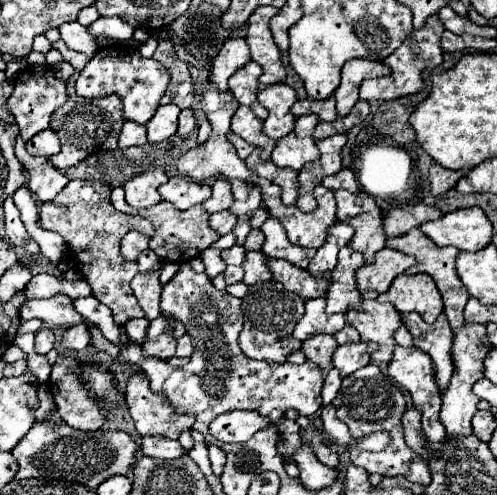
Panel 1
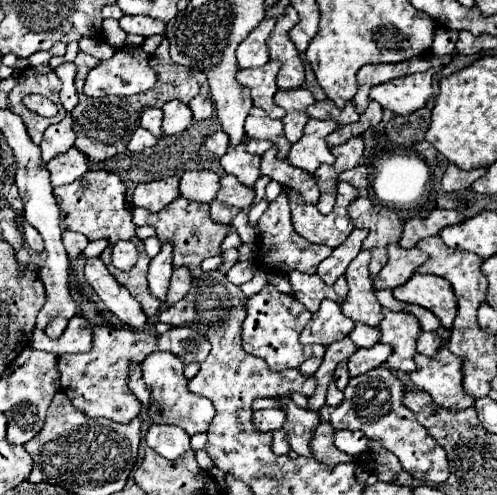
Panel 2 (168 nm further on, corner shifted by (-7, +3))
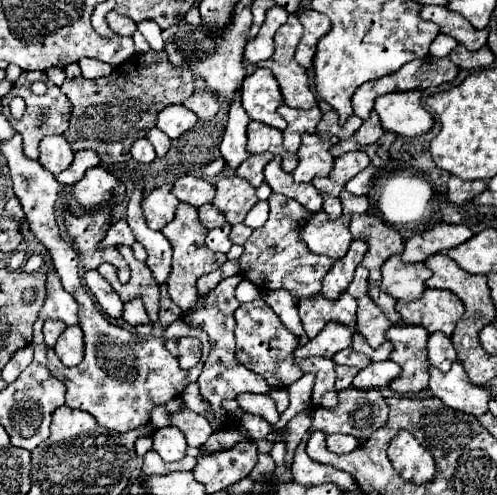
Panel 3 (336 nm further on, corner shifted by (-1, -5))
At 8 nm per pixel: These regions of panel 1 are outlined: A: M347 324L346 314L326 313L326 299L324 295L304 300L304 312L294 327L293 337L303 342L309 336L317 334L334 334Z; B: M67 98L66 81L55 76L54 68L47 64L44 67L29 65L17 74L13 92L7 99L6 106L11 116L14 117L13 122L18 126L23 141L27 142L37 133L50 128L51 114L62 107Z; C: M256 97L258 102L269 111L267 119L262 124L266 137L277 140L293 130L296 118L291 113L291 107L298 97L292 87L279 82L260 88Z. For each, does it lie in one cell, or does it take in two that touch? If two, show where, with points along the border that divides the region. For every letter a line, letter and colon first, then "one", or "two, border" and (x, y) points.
A: one
B: one
C: one

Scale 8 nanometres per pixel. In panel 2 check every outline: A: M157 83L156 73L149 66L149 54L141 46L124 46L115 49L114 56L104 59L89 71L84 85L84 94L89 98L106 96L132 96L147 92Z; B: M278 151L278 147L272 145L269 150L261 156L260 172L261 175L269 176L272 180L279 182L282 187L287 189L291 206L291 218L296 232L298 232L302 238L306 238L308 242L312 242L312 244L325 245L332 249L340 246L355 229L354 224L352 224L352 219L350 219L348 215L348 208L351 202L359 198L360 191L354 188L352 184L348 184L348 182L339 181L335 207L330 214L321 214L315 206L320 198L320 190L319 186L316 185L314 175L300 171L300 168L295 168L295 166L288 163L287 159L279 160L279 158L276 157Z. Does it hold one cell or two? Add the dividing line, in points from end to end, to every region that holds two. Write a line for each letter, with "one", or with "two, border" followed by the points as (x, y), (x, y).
A: one
B: two, border (287, 189), (295, 189), (307, 203), (314, 205)

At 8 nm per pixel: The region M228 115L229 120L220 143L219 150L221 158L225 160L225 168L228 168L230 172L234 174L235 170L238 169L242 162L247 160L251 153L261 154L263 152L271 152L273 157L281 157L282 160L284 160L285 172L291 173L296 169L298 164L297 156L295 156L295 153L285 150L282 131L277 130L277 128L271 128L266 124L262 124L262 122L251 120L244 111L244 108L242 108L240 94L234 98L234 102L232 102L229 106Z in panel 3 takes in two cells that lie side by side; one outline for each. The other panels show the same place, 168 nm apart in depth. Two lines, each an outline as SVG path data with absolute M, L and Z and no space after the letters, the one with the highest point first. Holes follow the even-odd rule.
M238 94L234 102L229 106L229 120L220 143L221 158L233 174L242 162L245 162L251 152L247 147L247 127L251 118L247 116L241 105L241 97Z
M251 120L247 127L247 147L252 154L271 152L284 160L285 172L291 173L298 164L297 156L285 150L282 131Z

